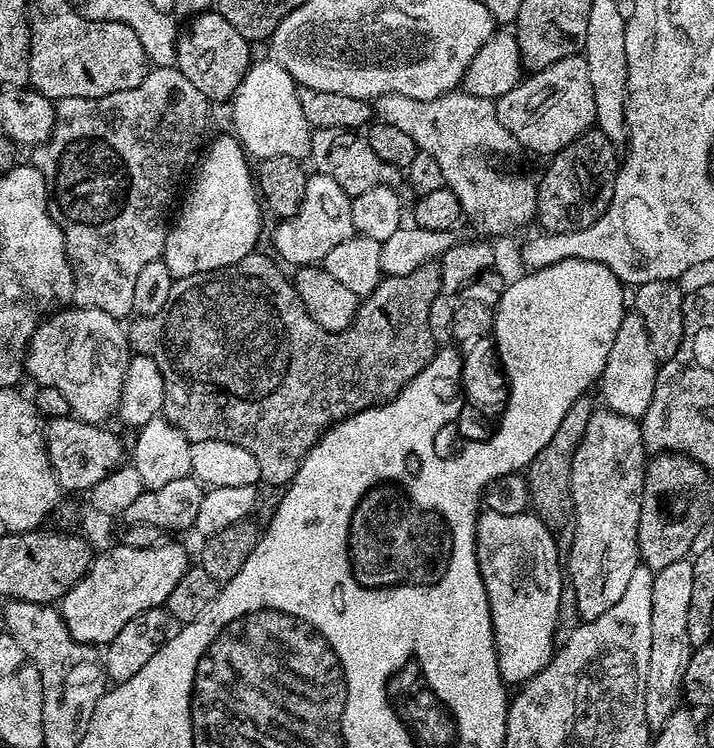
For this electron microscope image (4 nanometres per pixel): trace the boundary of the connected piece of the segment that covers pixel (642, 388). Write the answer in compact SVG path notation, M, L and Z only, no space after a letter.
M635 312L627 313L622 325L615 335L614 346L611 347L607 364L600 379L600 387L607 402L609 411L622 414L639 420L649 409L653 398L654 382L657 378L657 370L660 362L653 354L650 346L649 335L646 334L645 324Z

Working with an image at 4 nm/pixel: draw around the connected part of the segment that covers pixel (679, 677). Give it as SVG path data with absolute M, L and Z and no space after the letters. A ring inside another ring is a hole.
M685 558L655 573L652 622L650 624L650 666L646 674L646 722L649 729L659 730L678 707L686 666L694 651L688 637L690 594L694 590L691 559ZM677 699L677 700L676 700Z

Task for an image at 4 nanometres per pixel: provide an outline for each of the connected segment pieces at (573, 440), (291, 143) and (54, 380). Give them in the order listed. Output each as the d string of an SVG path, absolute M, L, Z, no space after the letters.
M587 395L579 396L570 406L562 426L554 430L554 438L538 450L538 454L529 462L526 469L528 480L527 495L530 497L531 511L539 518L553 536L556 537L556 549L561 554L567 554L572 545L572 525L574 517L572 514L572 491L570 490L570 470L572 459L576 453L576 447L580 445L580 438L584 435L584 428L590 422L594 405L588 401Z
M275 58L267 59L253 63L230 101L232 124L236 127L234 135L252 158L307 157L312 132L306 114L302 114L298 85Z
M64 306L53 311L51 315L40 321L28 343L28 351L24 357L27 375L36 379L37 385L55 386L66 394L66 402L70 402L75 419L85 420L87 424L103 425L108 415L113 415L120 402L120 387L124 381L124 371L130 359L130 345L126 328L117 317L106 314L97 308Z

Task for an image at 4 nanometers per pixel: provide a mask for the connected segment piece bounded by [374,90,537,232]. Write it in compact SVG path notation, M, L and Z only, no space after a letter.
M463 90L447 92L429 100L406 98L406 94L386 94L376 97L374 112L383 123L398 126L398 130L410 134L419 151L430 154L430 158L437 159L438 166L442 166L445 185L458 198L460 211L467 219L469 216L480 224L496 224L500 232L520 228L523 224L531 225L535 221L537 181L531 180L528 176L507 176L504 172L496 172L494 165L484 161L487 152L512 152L517 151L518 148L516 139L508 133L506 126L502 126L502 122L498 122L496 101L478 98Z

